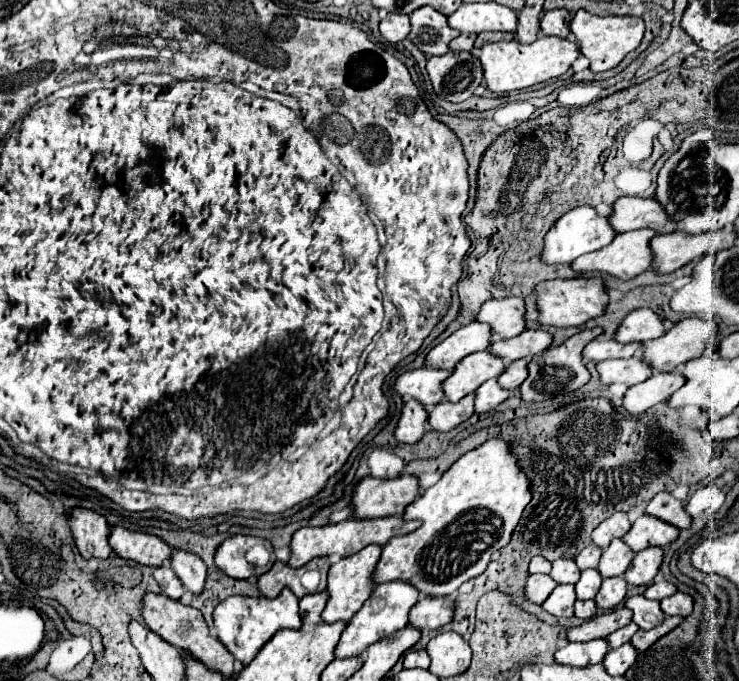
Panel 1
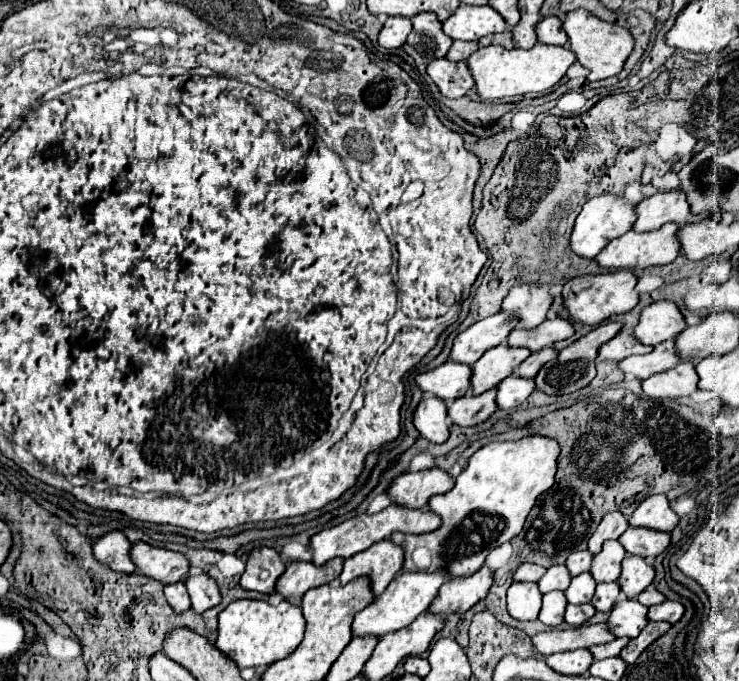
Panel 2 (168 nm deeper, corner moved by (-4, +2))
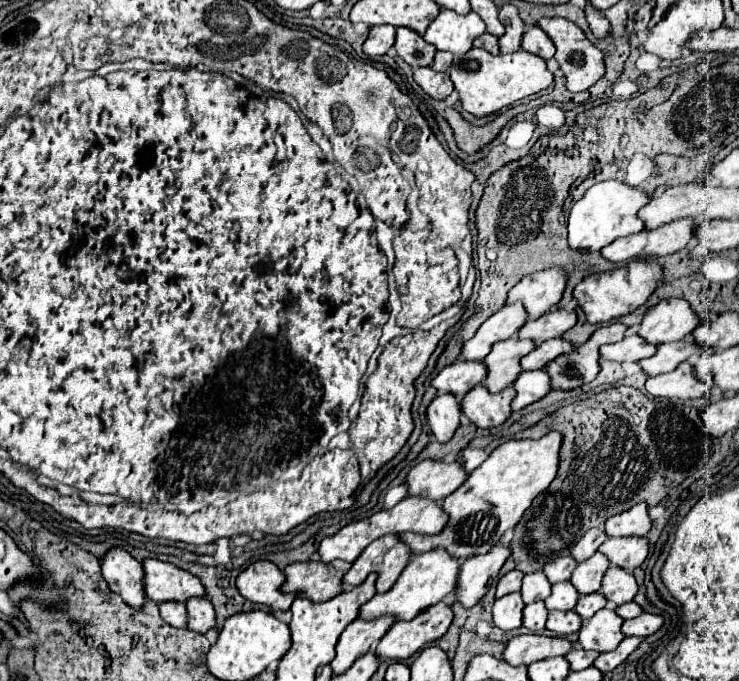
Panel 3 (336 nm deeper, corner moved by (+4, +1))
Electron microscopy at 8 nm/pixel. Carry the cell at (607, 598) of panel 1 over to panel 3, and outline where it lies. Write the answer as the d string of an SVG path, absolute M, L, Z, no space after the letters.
M592 593L592 595L582 595L574 607L574 611L582 617L582 619L590 619L596 611L600 611L606 605L606 599L602 599L600 593Z

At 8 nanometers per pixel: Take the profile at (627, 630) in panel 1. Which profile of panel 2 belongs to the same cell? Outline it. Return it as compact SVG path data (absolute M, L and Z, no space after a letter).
M616 638L612 642L606 642L606 644L598 644L598 646L592 646L590 652L594 654L596 660L602 660L602 658L612 658L612 656L618 656L620 650L630 642L630 638Z

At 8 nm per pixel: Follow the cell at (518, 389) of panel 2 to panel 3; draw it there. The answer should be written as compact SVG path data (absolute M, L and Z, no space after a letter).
M536 369L536 371L522 371L522 375L514 381L514 389L518 391L514 399L514 411L520 411L526 405L546 397L552 391L552 385L548 373L544 369Z

